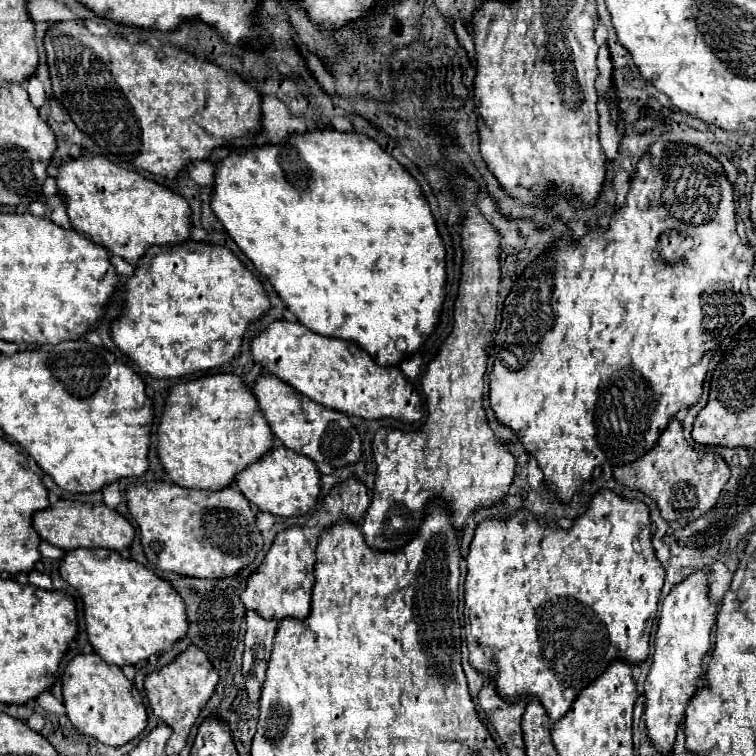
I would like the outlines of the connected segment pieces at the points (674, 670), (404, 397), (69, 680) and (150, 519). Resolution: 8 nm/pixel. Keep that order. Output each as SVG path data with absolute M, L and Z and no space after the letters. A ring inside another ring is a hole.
M702 569L702 571L692 571L684 581L680 581L678 585L672 587L670 595L664 599L662 603L662 615L660 615L660 625L656 631L656 647L654 647L654 657L652 657L652 667L646 679L646 729L648 729L648 737L654 743L654 747L660 753L668 753L672 749L672 743L676 739L676 731L678 725L684 719L684 709L690 701L690 697L694 695L694 691L702 685L702 667L700 661L704 659L706 651L710 649L710 629L716 623L716 609L718 605L712 601L710 597L710 589L708 589L708 579L712 577L710 569Z
M280 319L272 321L250 341L250 353L284 383L340 413L364 419L394 417L404 423L412 423L422 417L420 395L402 371L396 365L376 365L376 361L372 361L372 357L368 357L368 353L364 353L364 349L354 341L324 337L320 333L312 333L300 323Z
M80 653L66 665L62 673L62 697L70 723L104 745L120 747L140 735L148 723L140 691L122 675L120 667L108 665L96 653Z
M132 483L126 489L126 505L140 527L140 543L144 555L150 565L160 571L172 571L178 575L190 577L230 577L238 573L242 567L250 565L258 551L262 551L262 535L256 527L254 509L248 499L242 497L240 491L232 487L224 487L218 491L206 489L188 489L178 485L162 485L162 483Z

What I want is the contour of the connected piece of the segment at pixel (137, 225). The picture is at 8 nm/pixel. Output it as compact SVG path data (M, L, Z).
M84 151L80 157L64 161L58 167L56 185L60 189L60 195L66 201L68 217L72 229L86 235L94 243L106 247L110 253L120 255L128 263L136 263L150 245L174 245L180 241L186 241L190 235L190 207L184 197L174 193L172 189L142 177L138 171L124 169L116 165L114 161L106 159L104 155L96 155L92 151Z

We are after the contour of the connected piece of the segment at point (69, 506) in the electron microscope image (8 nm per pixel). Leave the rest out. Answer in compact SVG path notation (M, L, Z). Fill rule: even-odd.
M60 499L56 505L50 505L32 515L32 527L40 535L42 541L48 541L60 549L76 549L76 547L104 547L122 551L128 549L134 539L134 527L114 509L104 503L84 503L84 501L66 501Z

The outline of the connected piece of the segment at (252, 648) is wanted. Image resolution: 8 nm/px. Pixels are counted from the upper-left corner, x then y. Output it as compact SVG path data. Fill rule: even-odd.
M246 611L246 635L244 635L246 651L244 651L242 673L246 679L246 689L248 689L250 701L256 701L260 697L276 625L278 625L278 619L264 621L264 617L260 617L258 613Z

